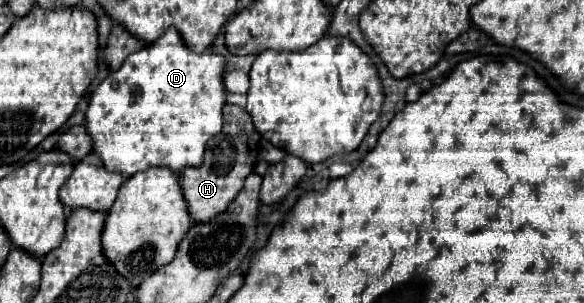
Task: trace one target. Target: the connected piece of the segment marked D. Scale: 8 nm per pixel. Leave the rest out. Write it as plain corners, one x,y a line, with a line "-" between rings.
174,27
152,45
128,55
118,71
112,71
90,95
86,109
86,131
92,137
92,151
100,157
106,171
116,171
124,179
150,167
168,167
180,173
184,167
198,167
202,163
206,141
222,131
224,99
224,57
214,53
194,53
186,49
182,37

